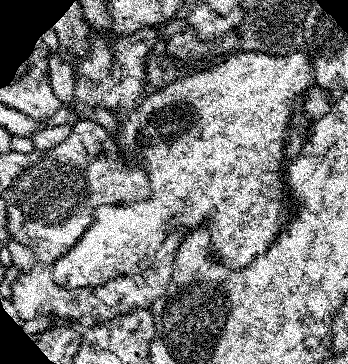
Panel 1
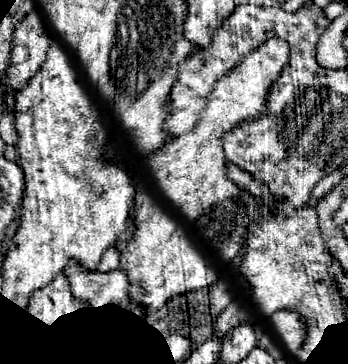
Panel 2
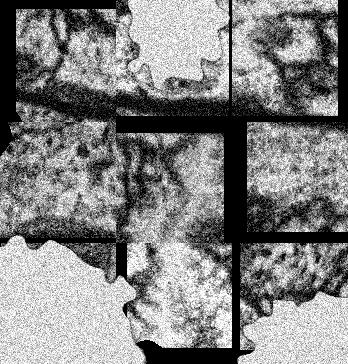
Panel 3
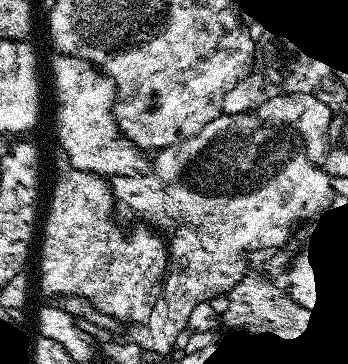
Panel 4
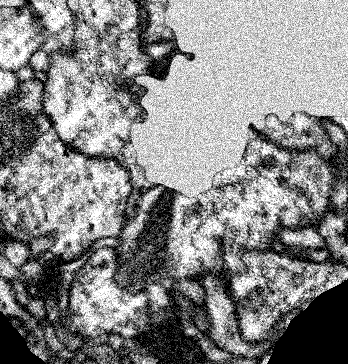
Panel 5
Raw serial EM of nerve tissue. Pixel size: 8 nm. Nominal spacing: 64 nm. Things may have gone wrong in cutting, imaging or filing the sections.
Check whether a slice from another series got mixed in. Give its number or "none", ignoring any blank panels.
none

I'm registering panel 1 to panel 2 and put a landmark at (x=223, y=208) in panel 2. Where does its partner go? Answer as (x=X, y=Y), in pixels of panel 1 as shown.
(x=162, y=136)

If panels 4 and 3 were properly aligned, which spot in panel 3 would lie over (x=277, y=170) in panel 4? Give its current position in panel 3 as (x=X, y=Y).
(x=85, y=93)

